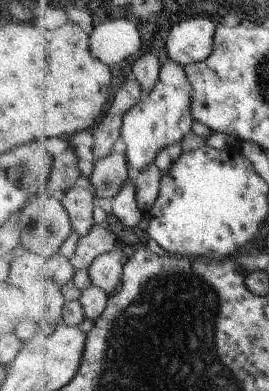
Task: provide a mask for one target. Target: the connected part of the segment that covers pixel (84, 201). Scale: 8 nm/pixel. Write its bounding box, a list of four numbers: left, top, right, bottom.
[61,182,98,239]

